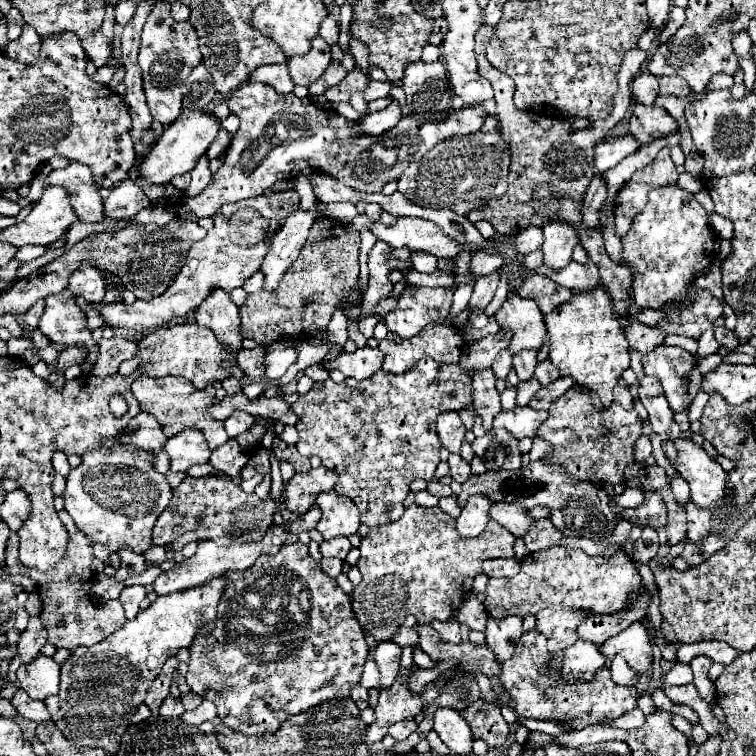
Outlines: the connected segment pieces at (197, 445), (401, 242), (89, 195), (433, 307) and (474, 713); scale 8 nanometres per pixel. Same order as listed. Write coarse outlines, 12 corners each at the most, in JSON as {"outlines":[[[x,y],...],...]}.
{"outlines":[[[194,428],[168,438],[172,472],[204,464],[212,450]],[[398,216],[370,232],[392,248],[456,258],[456,244],[434,222]],[[72,162],[48,174],[70,192],[82,222],[104,220],[100,188],[88,166]],[[406,284],[386,328],[412,338],[446,318],[456,286]],[[476,700],[460,710],[474,738],[500,748],[508,722],[492,702]]]}

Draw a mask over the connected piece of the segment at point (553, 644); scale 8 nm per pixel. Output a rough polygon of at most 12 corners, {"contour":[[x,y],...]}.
{"contour":[[546,608],[536,630],[550,636],[550,654],[560,656],[578,640],[580,608]]}

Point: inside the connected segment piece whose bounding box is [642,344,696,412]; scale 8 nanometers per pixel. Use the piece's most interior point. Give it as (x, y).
(671, 365)

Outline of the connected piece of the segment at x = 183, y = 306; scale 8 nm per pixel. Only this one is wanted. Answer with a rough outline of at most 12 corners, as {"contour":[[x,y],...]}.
{"contour":[[294,190],[222,206],[164,294],[94,304],[104,324],[148,334],[230,292],[299,207]]}

